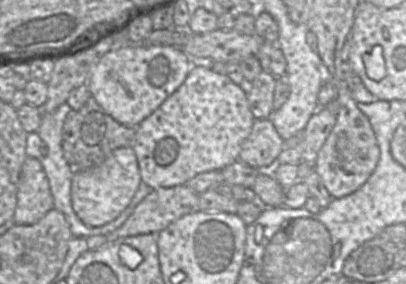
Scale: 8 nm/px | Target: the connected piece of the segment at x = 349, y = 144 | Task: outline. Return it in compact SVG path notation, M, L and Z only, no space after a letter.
M340 79L333 82L338 89L339 111L333 129L318 152L314 168L335 199L353 193L367 181L378 164L380 149L369 119L358 108L347 83Z

